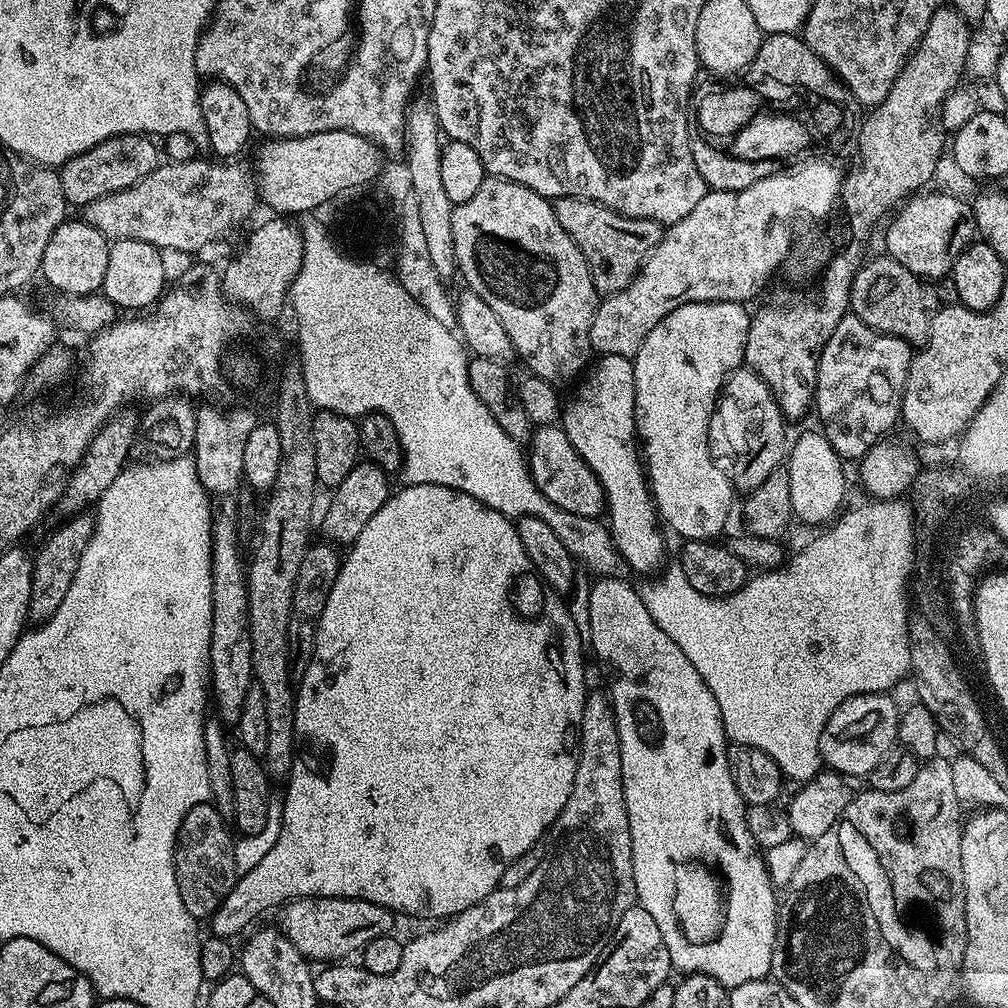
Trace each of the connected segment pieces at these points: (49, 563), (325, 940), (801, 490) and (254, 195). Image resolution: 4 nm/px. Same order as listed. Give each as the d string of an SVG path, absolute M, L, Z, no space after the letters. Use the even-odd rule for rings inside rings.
M91 511L77 512L69 516L48 536L48 541L35 553L32 562L32 585L30 586L30 606L28 619L32 622L49 620L62 606L62 598L66 598L66 590L70 590L70 582L74 582L74 574L78 570L78 562L82 562L82 550L90 542L94 534L96 517Z
M302 896L283 905L284 917L278 921L298 951L309 961L340 962L353 952L359 953L366 942L382 938L393 931L394 913L388 908L365 900L351 900L337 896Z
M821 431L802 433L789 447L786 474L790 482L790 506L793 517L812 526L829 525L843 509L846 494L844 462ZM842 506L842 507L841 507Z
M208 158L183 160L177 164L173 164L171 162L161 163L153 172L146 174L146 178L142 178L138 182L134 182L134 184L129 188L123 188L117 192L110 192L105 196L99 196L98 198L94 198L89 202L89 204L83 205L82 218L90 226L97 228L110 242L113 240L141 240L142 242L150 242L155 246L155 248L161 250L169 250L168 248L173 248L176 252L196 252L199 248L206 247L211 240L218 239L219 236L227 230L227 228L232 228L235 224L242 223L243 220L251 214L252 207L254 207L255 204L258 204L258 189L250 168L248 173L248 168L244 164L232 164L236 162L216 162L220 164L211 164L210 161L204 159Z

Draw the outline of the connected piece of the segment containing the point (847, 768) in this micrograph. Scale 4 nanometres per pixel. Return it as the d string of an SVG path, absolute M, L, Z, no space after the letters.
M868 692L865 696L851 696L846 702L830 714L826 726L820 735L820 759L831 771L845 778L851 776L867 777L868 773L886 758L886 754L898 741L898 722L901 709L891 700L891 695Z

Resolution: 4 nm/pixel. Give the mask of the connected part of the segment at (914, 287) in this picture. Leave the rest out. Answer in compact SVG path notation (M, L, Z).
M887 254L865 259L852 276L848 295L851 315L862 318L866 326L882 334L902 338L907 344L922 346L930 334L930 322L942 305L935 287L929 281L916 276L902 262Z

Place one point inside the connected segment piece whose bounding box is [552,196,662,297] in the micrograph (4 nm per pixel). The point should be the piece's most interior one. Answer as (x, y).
(615, 246)

